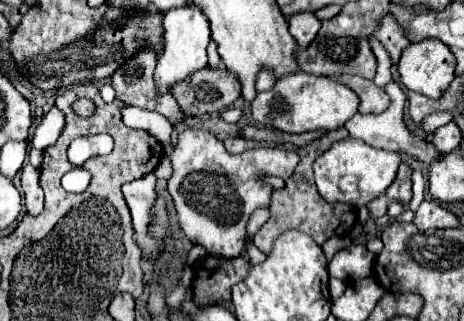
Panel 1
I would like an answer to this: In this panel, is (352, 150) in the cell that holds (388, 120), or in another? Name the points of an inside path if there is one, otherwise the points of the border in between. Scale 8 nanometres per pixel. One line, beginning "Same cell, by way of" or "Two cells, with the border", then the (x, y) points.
Two cells, with the border (348, 138), (364, 141), (365, 143), (367, 143), (367, 145), (370, 145), (371, 147), (374, 147), (378, 150), (390, 151), (393, 153), (400, 154)

